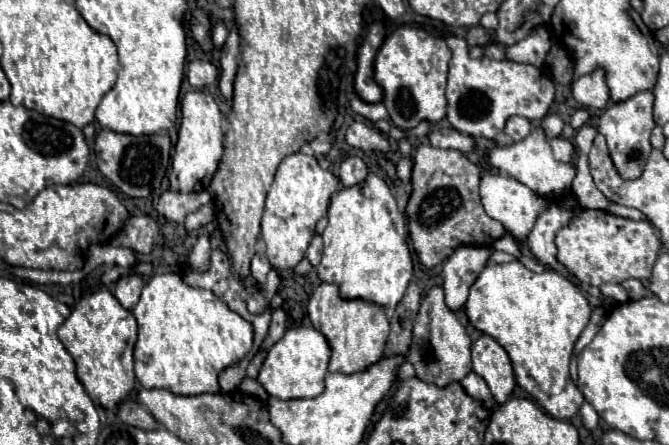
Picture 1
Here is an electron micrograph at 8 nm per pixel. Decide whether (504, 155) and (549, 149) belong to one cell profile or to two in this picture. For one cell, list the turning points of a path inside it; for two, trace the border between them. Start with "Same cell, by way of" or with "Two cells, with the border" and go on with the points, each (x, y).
Same cell, by way of (515, 165), (547, 151)

